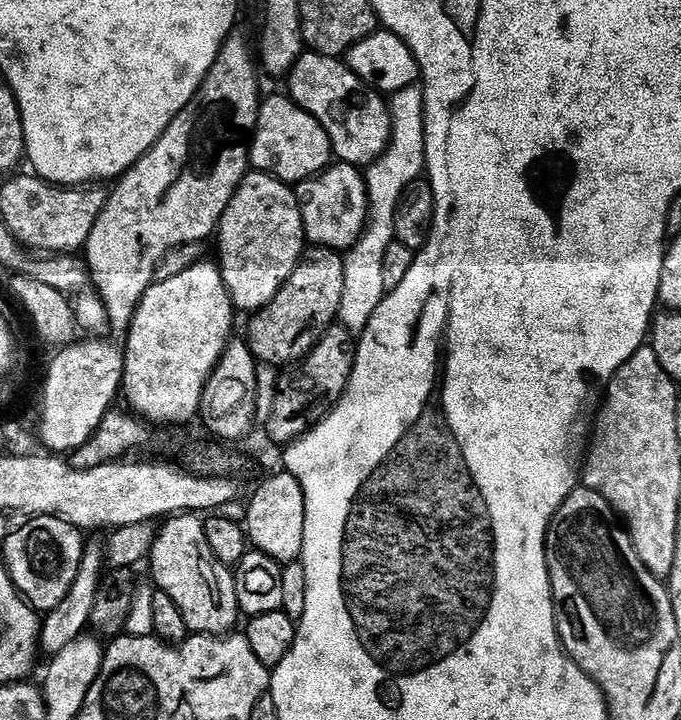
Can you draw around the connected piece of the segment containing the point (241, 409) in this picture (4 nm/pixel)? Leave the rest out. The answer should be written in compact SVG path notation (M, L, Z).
M234 338L229 341L216 368L212 379L204 387L200 399L199 415L204 416L204 424L211 435L220 442L236 442L248 436L256 423L256 390L258 361L249 349L245 339Z

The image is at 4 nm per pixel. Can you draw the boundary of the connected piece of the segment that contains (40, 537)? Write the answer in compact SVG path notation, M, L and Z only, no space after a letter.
M34 516L23 521L20 529L9 531L2 542L4 548L3 563L8 566L8 573L16 584L20 595L36 609L37 613L47 614L66 598L78 566L84 557L86 540L83 540L81 529L60 520L56 516Z

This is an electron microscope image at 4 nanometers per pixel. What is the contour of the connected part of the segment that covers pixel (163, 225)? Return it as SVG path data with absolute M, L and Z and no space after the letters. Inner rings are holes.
M239 34L229 36L194 98L173 118L156 145L115 181L116 189L105 199L94 230L90 230L88 243L82 249L87 275L108 311L111 331L127 333L144 291L154 283L156 268L170 248L207 241L207 236L217 231L223 212L250 171L250 145L262 103L256 72L258 64L253 49L252 52L248 49Z

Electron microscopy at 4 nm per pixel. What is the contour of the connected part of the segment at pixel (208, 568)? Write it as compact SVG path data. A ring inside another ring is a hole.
M176 514L159 525L156 541L152 543L151 564L155 587L170 594L174 606L182 610L189 633L222 636L235 629L232 627L236 619L242 616L236 577L229 565L214 558L214 550L210 550L210 542L206 542L204 520L199 515Z

